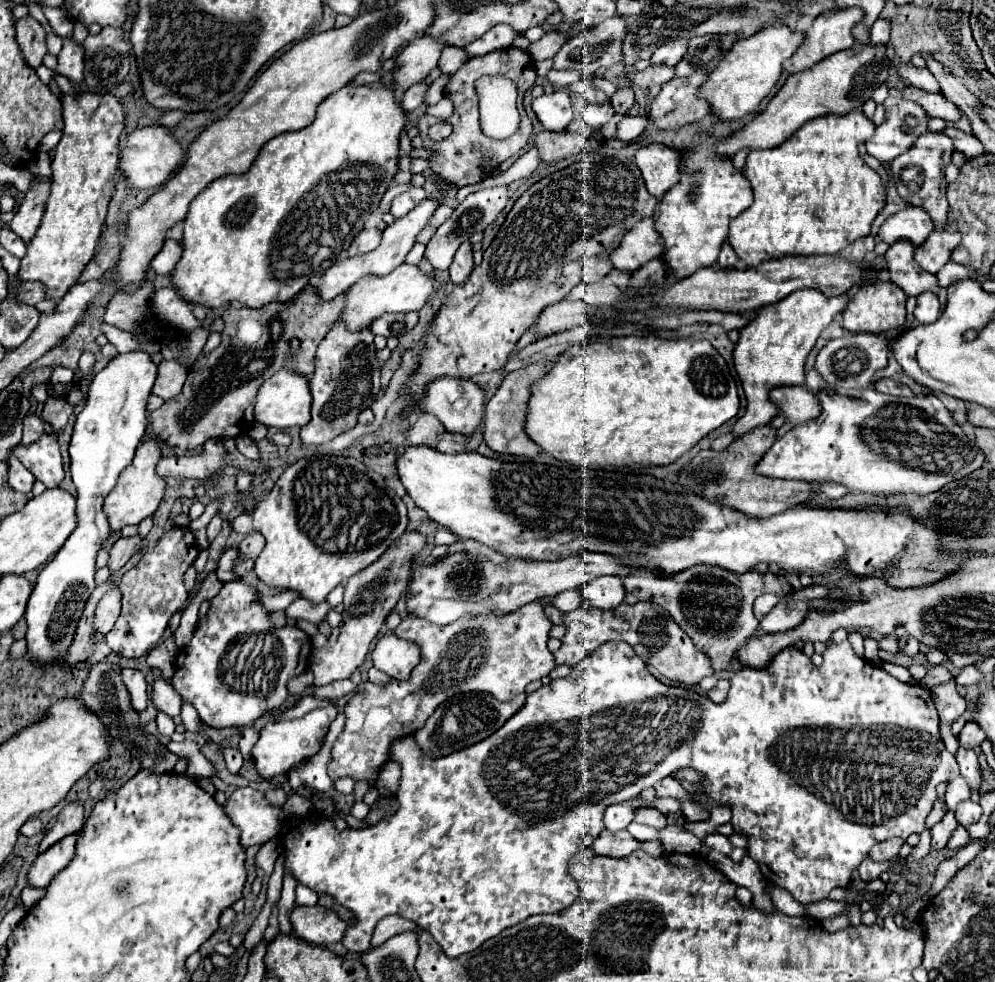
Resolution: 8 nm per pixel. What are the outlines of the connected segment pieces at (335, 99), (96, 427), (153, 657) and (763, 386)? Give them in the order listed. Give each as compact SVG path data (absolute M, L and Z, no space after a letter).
M349 84L345 88L341 88L339 92L333 92L333 96L325 98L319 108L317 108L317 116L315 120L297 132L287 132L287 134L279 134L277 138L269 140L259 156L255 158L253 166L249 168L247 174L243 176L223 176L217 178L215 182L211 182L189 206L189 212L183 220L183 256L177 262L177 268L173 270L173 286L179 294L179 298L183 298L189 304L201 304L207 308L219 308L223 304L229 304L233 300L241 302L247 308L261 308L269 302L285 302L291 300L293 296L297 296L309 282L311 272L315 272L315 276L321 276L327 268L331 268L335 264L335 260L345 254L353 242L353 238L363 230L365 220L369 218L371 212L377 210L381 196L385 194L385 190L389 188L389 184L393 182L393 176L397 174L397 162L399 162L399 134L401 134L401 112L403 108L399 106L399 102L395 100L393 90L381 88L381 86L355 86Z
M135 352L135 354L121 354L115 360L111 360L101 372L97 372L89 384L85 408L79 412L75 426L73 426L73 436L69 442L69 456L71 456L71 478L73 484L77 486L77 528L71 532L67 542L61 546L61 550L55 554L55 558L45 564L41 574L37 576L37 584L31 592L31 598L27 602L27 650L33 660L37 662L49 662L55 658L61 658L69 644L73 642L73 634L77 628L77 622L81 618L83 606L91 592L95 590L95 556L101 550L105 536L109 534L109 522L103 512L103 500L109 494L109 490L115 486L117 476L125 466L131 464L135 450L145 434L147 428L147 398L151 394L151 386L157 378L157 366L151 362L149 354Z
M167 638L163 640L157 648L153 648L149 654L147 654L147 664L149 666L155 666L155 668L161 668L161 674L169 680L173 674L175 674L175 656L177 656L177 646L175 646L175 638Z
M799 290L783 298L781 302L763 306L755 312L751 322L739 332L739 340L733 350L735 370L739 374L747 410L731 430L735 438L751 432L753 428L765 426L777 416L779 408L771 402L769 392L783 384L805 384L805 360L813 350L819 334L829 326L835 314L843 312L847 306L847 294L827 298L819 290Z

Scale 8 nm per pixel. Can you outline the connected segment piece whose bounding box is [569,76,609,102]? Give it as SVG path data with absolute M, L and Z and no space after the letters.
M585 76L583 80L579 80L579 82L571 84L571 86L569 86L569 90L573 90L573 92L581 94L587 102L607 102L607 100L609 100L601 90L595 90L595 88L593 88L591 78L587 78L587 76Z

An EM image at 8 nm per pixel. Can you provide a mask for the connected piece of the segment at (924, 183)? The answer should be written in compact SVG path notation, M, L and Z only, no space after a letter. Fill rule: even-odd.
M927 132L925 136L919 136L917 138L917 144L913 144L913 148L909 148L909 152L903 152L901 156L897 156L897 160L893 160L889 164L889 170L891 170L891 180L895 182L895 188L899 192L899 196L903 200L907 200L911 206L921 206L925 208L925 212L931 216L933 224L937 224L937 220L941 220L941 210L943 208L943 202L947 202L945 198L945 166L951 162L951 140L941 134L941 132ZM907 166L917 166L919 168L919 176L911 182L903 182L901 180L901 172L907 168Z

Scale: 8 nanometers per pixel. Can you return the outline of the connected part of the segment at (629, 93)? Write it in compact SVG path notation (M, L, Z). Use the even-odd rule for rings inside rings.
M629 86L617 88L617 92L611 96L611 106L615 114L627 114L629 108L633 106L633 90Z

